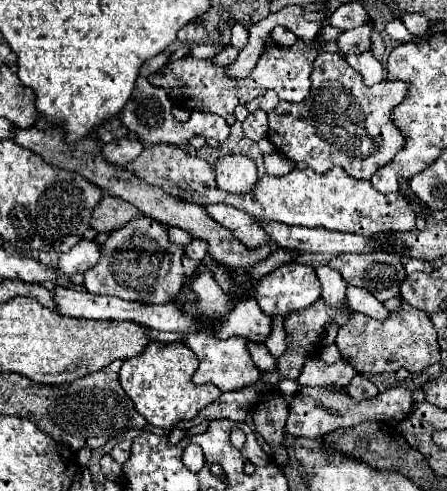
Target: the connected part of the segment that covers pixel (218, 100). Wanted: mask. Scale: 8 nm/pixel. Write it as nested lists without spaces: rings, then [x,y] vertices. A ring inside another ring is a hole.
[[[297,41],[291,47],[281,47],[281,45],[271,45],[265,55],[259,57],[255,69],[251,75],[243,81],[229,79],[223,71],[225,67],[213,65],[207,59],[195,59],[195,57],[183,57],[179,61],[173,61],[167,65],[167,69],[151,75],[151,83],[157,87],[163,87],[173,101],[175,107],[183,107],[189,111],[209,111],[215,115],[221,115],[229,125],[235,123],[233,109],[237,105],[245,105],[255,97],[265,95],[265,91],[275,91],[279,99],[289,101],[289,103],[299,103],[307,99],[309,89],[311,89],[311,71],[313,71],[313,59],[321,51],[309,49],[305,41]]]

